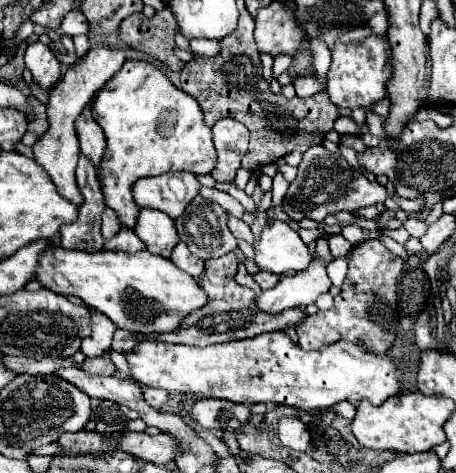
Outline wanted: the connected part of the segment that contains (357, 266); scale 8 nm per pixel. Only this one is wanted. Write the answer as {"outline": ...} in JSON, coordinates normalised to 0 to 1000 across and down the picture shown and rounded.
{"outline":[[[800,507],[765,533],[765,575],[752,596],[752,613],[735,626],[735,643],[721,655],[704,655],[673,668],[651,689],[656,732],[664,740],[695,740],[739,719],[770,719],[818,744],[849,744],[866,723],[866,693],[875,685],[871,605],[888,567],[888,550],[853,533],[836,507]]]}

